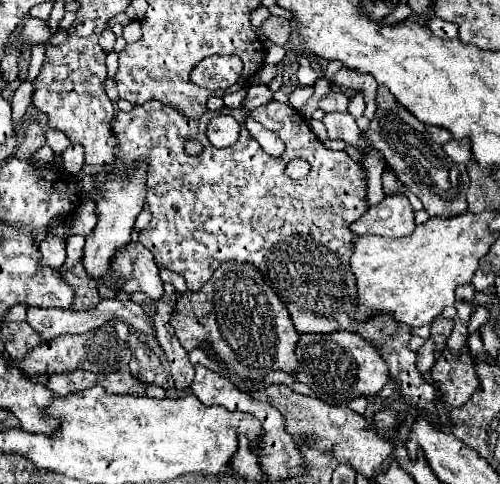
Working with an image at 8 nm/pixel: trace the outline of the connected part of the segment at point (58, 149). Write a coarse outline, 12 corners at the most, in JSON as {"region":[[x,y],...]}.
{"region":[[46,130],[46,142],[54,154],[62,154],[70,146],[64,132]]}

